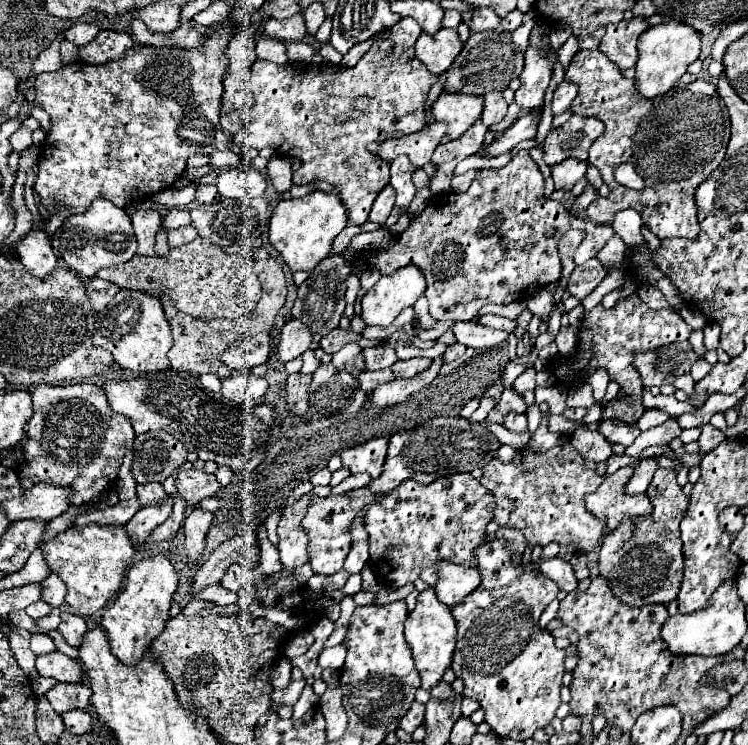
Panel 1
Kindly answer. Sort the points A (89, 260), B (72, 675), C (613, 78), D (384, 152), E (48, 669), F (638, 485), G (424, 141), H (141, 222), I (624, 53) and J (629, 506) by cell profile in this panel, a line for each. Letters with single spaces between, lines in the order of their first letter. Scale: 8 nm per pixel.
A
B E
C
D G
F
H
I
J

